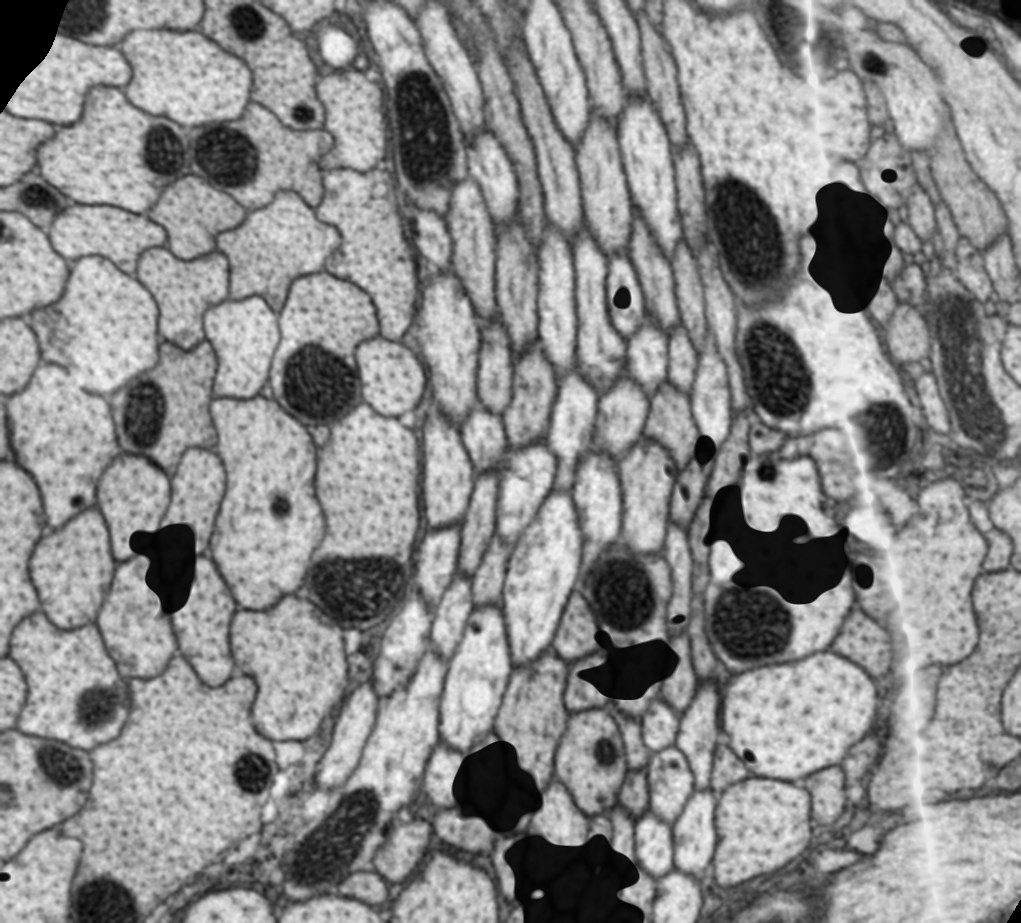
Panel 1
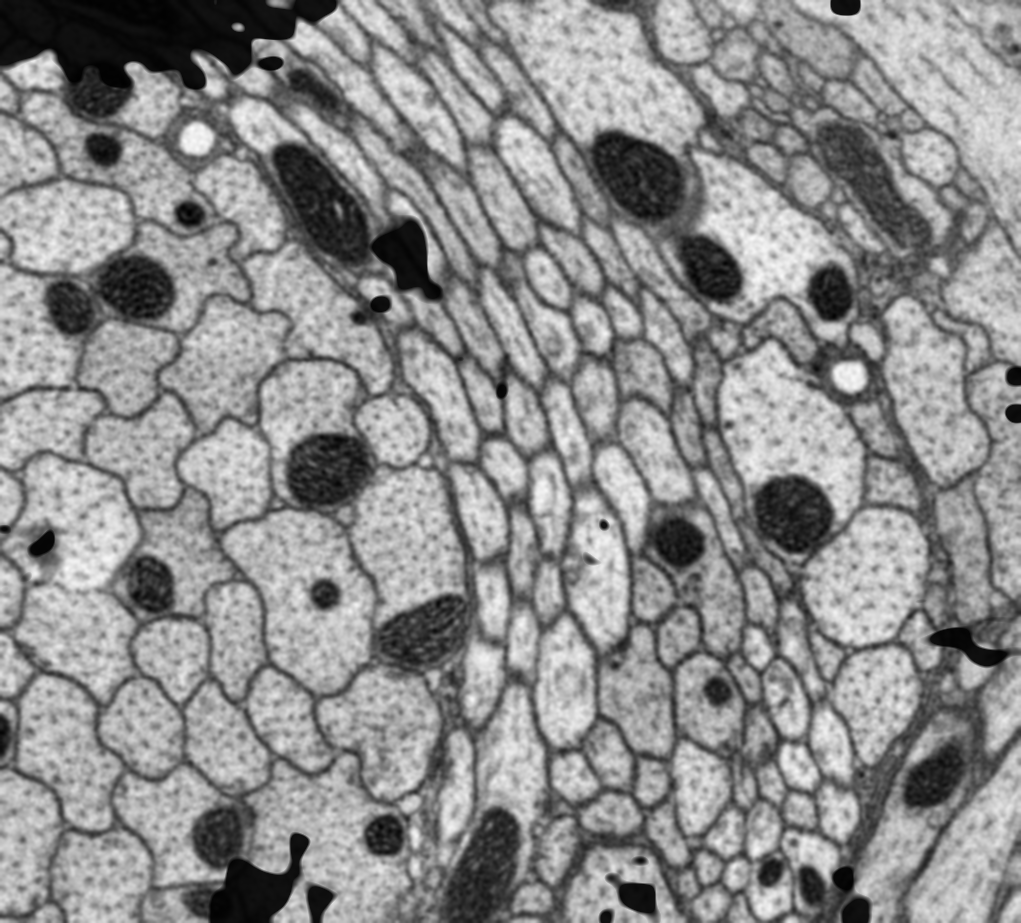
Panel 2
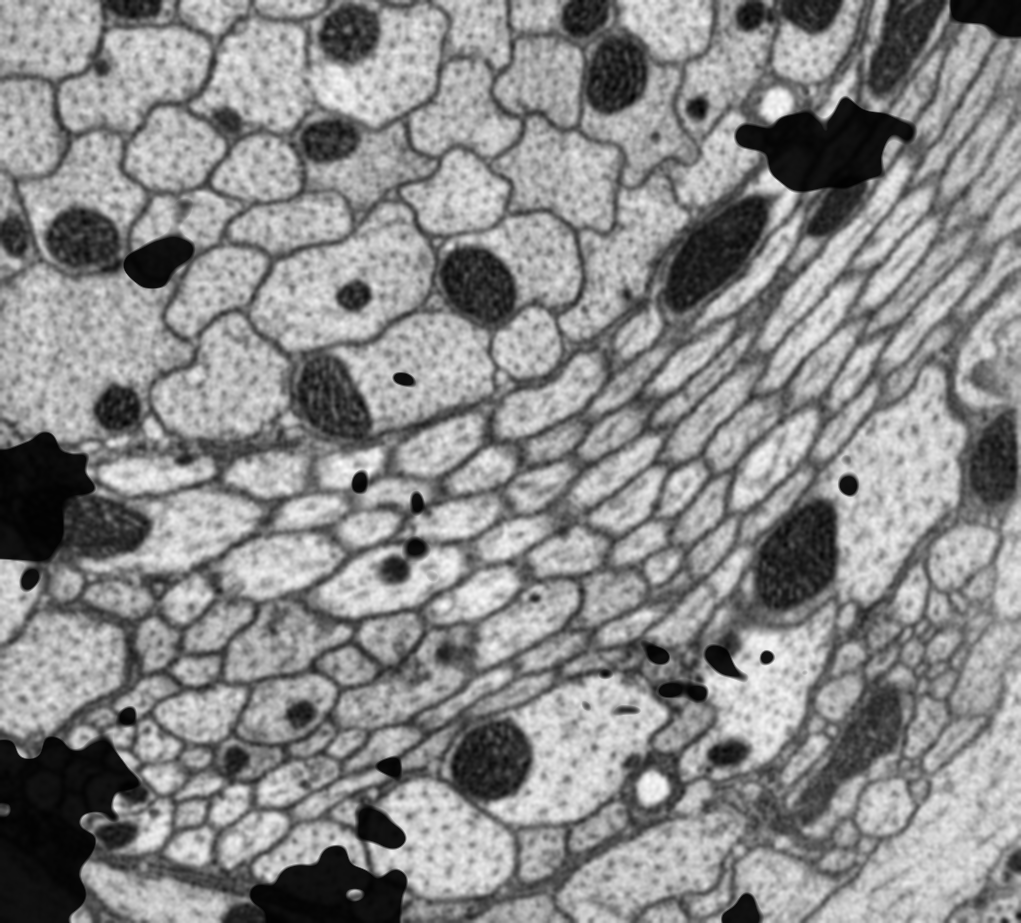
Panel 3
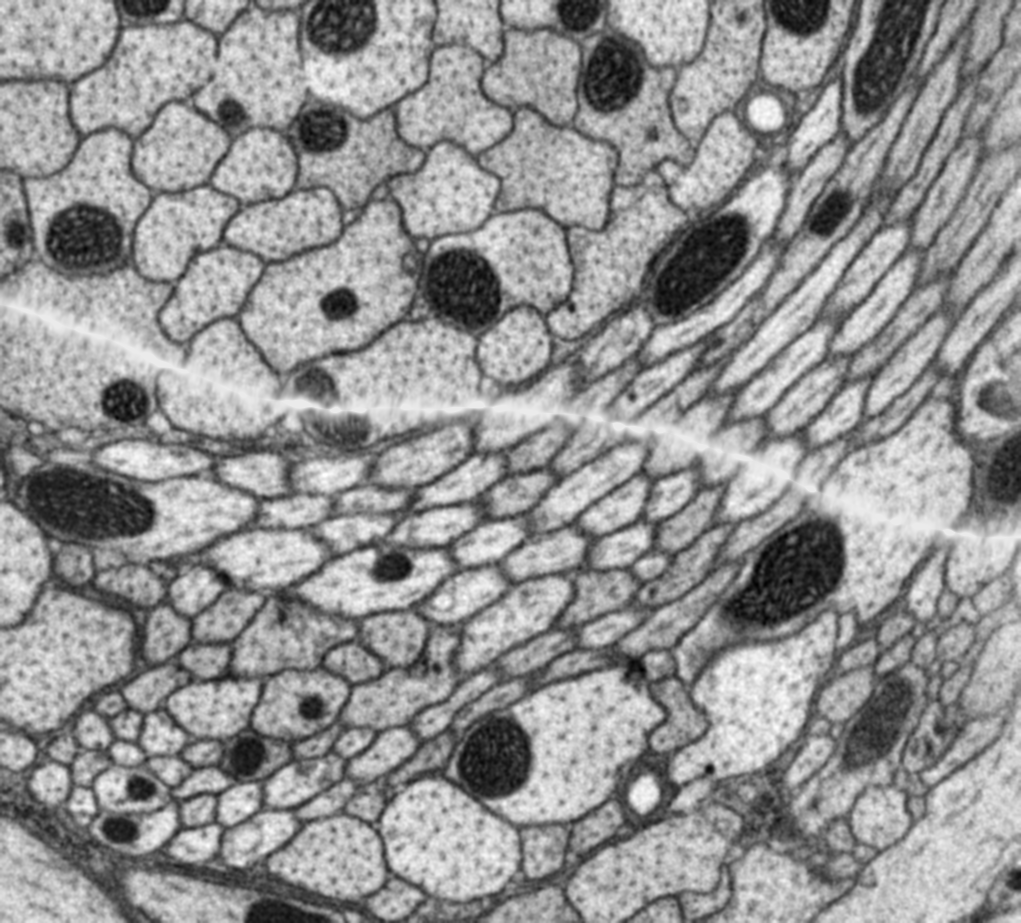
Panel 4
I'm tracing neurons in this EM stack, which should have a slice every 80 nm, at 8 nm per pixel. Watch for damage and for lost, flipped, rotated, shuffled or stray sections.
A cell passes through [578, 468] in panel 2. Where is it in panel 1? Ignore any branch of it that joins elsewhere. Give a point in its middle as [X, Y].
[569, 439]

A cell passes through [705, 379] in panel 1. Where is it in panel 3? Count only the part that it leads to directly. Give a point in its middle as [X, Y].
[624, 631]

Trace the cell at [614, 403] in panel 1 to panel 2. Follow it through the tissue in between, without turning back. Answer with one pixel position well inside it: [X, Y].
[596, 393]

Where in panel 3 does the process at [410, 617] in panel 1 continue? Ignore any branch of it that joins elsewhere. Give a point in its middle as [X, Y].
[271, 476]

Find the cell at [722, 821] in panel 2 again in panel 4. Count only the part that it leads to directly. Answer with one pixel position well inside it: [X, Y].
[159, 736]

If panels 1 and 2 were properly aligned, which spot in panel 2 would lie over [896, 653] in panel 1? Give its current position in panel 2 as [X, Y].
[916, 477]

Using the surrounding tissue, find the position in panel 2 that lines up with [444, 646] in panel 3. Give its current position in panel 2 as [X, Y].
[675, 551]

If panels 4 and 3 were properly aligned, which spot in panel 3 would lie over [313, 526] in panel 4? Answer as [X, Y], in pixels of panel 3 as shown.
[304, 533]

